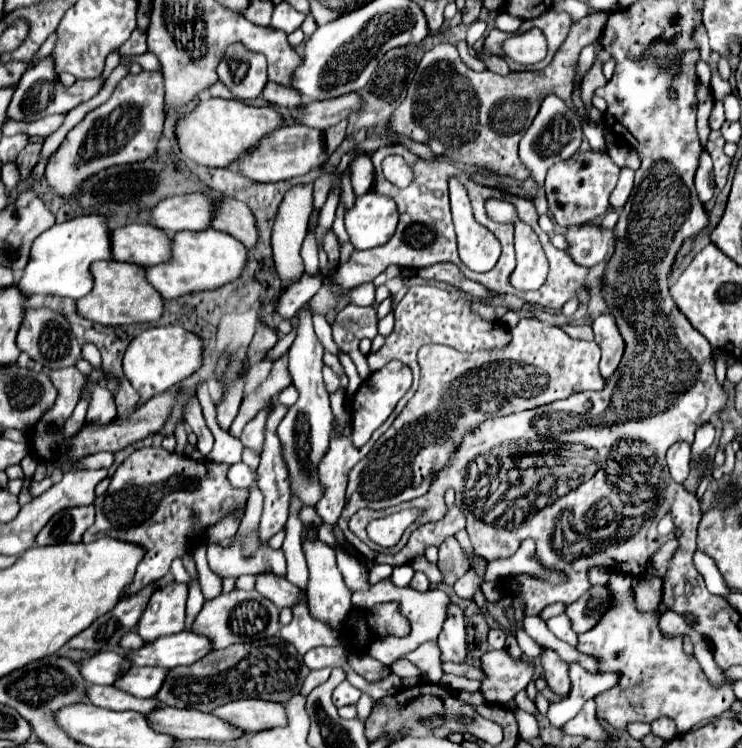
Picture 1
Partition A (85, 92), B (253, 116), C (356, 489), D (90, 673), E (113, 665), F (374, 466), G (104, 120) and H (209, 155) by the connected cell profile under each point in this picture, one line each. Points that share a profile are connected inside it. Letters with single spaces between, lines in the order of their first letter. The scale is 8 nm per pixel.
A
B H
C F
D E
G

